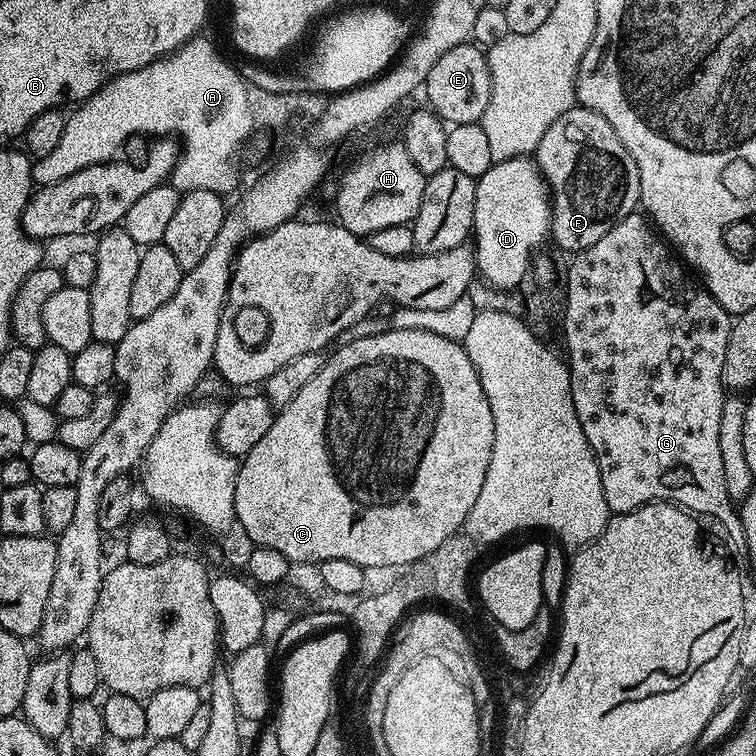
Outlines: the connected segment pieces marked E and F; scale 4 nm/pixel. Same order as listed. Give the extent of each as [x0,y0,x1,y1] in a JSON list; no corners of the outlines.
[[426,42,492,124],[534,107,640,254]]

